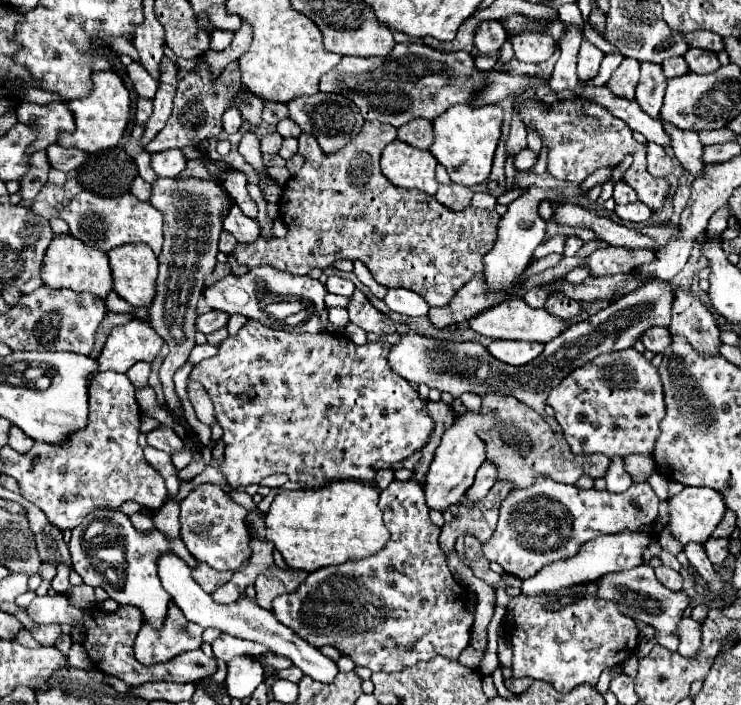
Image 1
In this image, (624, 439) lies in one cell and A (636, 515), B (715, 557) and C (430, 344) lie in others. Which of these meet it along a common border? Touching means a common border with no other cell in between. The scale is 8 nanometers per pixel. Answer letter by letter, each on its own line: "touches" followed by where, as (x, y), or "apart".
A: apart
B: apart
C: touches (582, 365)

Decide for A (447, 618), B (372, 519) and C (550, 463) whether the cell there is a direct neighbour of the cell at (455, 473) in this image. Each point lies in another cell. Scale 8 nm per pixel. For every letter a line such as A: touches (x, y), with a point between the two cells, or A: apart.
A: touches (424, 498)
B: apart
C: touches (485, 430)

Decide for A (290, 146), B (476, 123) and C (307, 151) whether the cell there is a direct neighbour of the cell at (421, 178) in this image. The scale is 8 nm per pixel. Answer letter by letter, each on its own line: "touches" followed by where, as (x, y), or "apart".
A: apart
B: touches (433, 156)
C: touches (398, 185)

